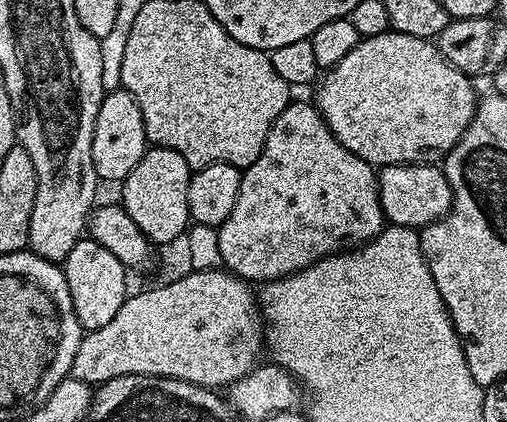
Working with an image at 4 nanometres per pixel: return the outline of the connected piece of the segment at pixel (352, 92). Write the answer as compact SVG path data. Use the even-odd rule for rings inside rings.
M390 29L387 34L362 38L359 44L355 44L355 48L351 48L351 52L347 52L347 56L343 56L343 60L339 60L339 64L335 64L330 70L324 71L323 77L316 87L318 90L315 105L318 112L323 116L327 128L331 128L335 140L339 140L339 144L343 144L343 148L347 148L347 152L355 152L355 156L367 160L374 168L437 164L449 155L451 148L455 148L455 144L463 136L463 132L467 132L467 128L473 119L473 113L477 111L479 94L473 91L473 82L474 79L470 75L464 74L459 68L455 68L455 64L451 64L445 59L443 52L439 52L437 45L430 39L407 36L399 33L398 30Z

